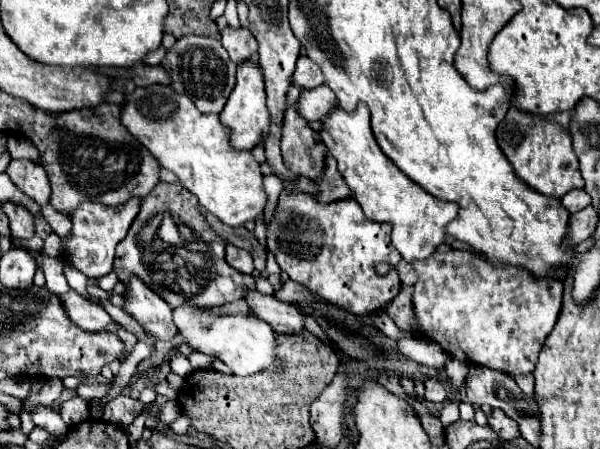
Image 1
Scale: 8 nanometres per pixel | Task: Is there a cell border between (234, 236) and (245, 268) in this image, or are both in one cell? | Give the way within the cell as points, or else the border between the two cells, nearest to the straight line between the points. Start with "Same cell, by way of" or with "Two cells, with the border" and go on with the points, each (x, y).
Two cells, with the border (227, 244), (233, 244), (234, 246), (237, 246), (238, 248), (241, 248), (242, 250), (246, 250), (246, 252), (249, 252), (253, 258), (255, 271)

